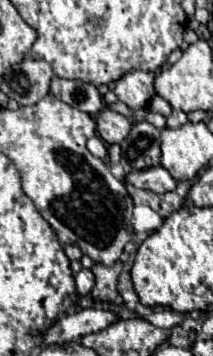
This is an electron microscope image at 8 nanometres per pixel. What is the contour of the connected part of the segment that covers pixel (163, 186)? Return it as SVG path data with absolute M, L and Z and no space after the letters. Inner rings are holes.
M162 165L144 169L144 171L132 171L126 179L134 187L148 189L148 191L154 191L154 193L166 193L166 191L174 191L176 189L174 177Z

